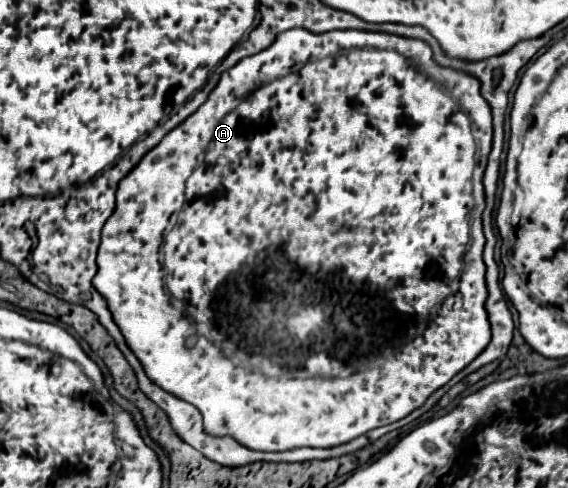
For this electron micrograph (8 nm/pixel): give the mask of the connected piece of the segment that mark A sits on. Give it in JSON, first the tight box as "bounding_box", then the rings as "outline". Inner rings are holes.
{"bounding_box":[93,28,493,452],"outline":[[[293,28],[289,32],[283,32],[269,48],[261,50],[259,54],[247,56],[233,68],[225,70],[221,74],[217,88],[209,94],[207,102],[197,112],[193,112],[189,120],[173,128],[149,154],[141,158],[141,164],[137,164],[137,168],[133,168],[133,172],[129,172],[129,176],[121,180],[117,188],[115,212],[105,222],[101,232],[101,246],[97,254],[99,270],[93,278],[93,286],[109,304],[115,324],[121,328],[125,342],[129,344],[133,354],[141,360],[145,374],[159,388],[165,388],[169,394],[177,396],[179,400],[193,404],[201,412],[203,428],[209,436],[233,436],[239,444],[245,444],[245,448],[253,448],[259,452],[285,452],[285,450],[305,448],[305,446],[333,448],[351,442],[353,438],[373,428],[397,422],[407,414],[411,414],[413,410],[417,410],[419,406],[423,406],[425,400],[435,390],[445,386],[455,374],[459,374],[469,362],[473,362],[491,340],[489,314],[485,312],[487,288],[485,288],[483,246],[486,239],[481,224],[481,214],[486,205],[482,179],[491,152],[491,144],[493,144],[492,113],[489,104],[485,104],[481,96],[481,82],[475,76],[469,76],[467,72],[439,66],[433,60],[431,46],[425,40],[393,36],[387,32],[337,30],[337,32],[315,34],[303,28]],[[457,278],[461,280],[459,292],[451,294],[451,284]],[[170,296],[175,300],[183,300],[187,304],[189,316],[193,318],[195,324],[181,324],[181,318],[185,318],[187,322],[191,320],[179,308],[172,306]],[[433,310],[439,310],[439,316],[431,318],[429,328],[421,336],[417,336],[415,326],[411,330],[411,324],[407,324],[405,316],[401,316],[401,314],[417,314],[417,312],[433,312]],[[197,324],[203,324],[207,328],[207,334],[197,334]],[[319,354],[325,354],[327,358],[339,364],[335,366],[335,370],[329,368],[331,370],[329,374],[315,372],[313,376],[311,372],[307,372],[307,360]]]}

